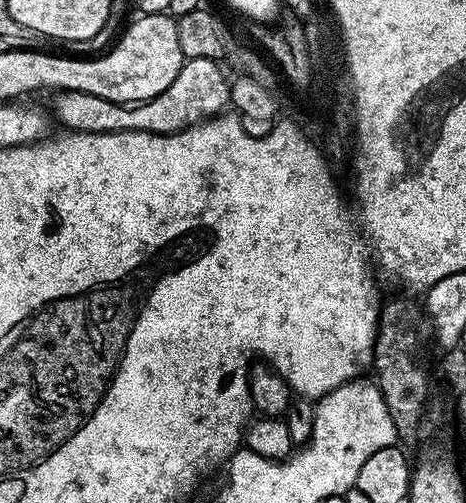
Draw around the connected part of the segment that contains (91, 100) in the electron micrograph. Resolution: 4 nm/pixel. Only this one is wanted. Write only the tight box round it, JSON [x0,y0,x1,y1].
[55,59,231,133]

